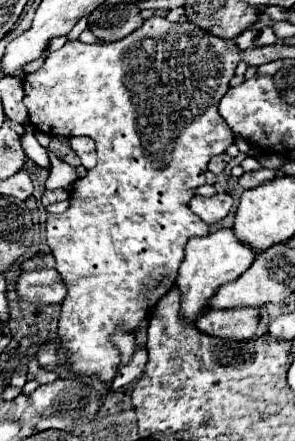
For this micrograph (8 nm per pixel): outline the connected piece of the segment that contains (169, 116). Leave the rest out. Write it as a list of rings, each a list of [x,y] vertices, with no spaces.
[[[150,17],[144,21],[140,29],[136,29],[132,35],[114,41],[114,43],[80,43],[80,41],[66,41],[66,45],[58,51],[52,51],[44,65],[36,71],[24,77],[24,105],[28,107],[30,123],[48,135],[62,135],[62,137],[74,137],[74,135],[86,135],[96,141],[96,153],[98,163],[94,169],[90,169],[84,177],[80,177],[74,183],[74,191],[70,195],[70,207],[60,215],[48,215],[46,223],[46,241],[50,245],[52,255],[56,257],[56,271],[62,275],[64,281],[68,281],[68,293],[62,301],[62,313],[58,323],[58,335],[62,339],[62,345],[68,351],[68,369],[80,373],[80,375],[96,375],[100,381],[112,381],[114,369],[118,365],[118,351],[114,345],[110,345],[108,337],[110,333],[122,325],[126,329],[136,329],[136,325],[152,311],[152,307],[158,303],[158,299],[176,283],[178,267],[184,261],[184,245],[194,235],[206,235],[208,225],[198,219],[190,209],[188,201],[194,195],[192,189],[206,183],[202,173],[206,171],[206,165],[212,155],[220,155],[228,149],[230,143],[234,143],[234,133],[222,121],[218,113],[218,101],[222,99],[222,93],[226,93],[228,81],[234,75],[234,69],[240,61],[240,49],[236,47],[234,39],[220,39],[204,29],[192,25],[190,21],[182,19],[178,23],[170,23],[164,17]]]

